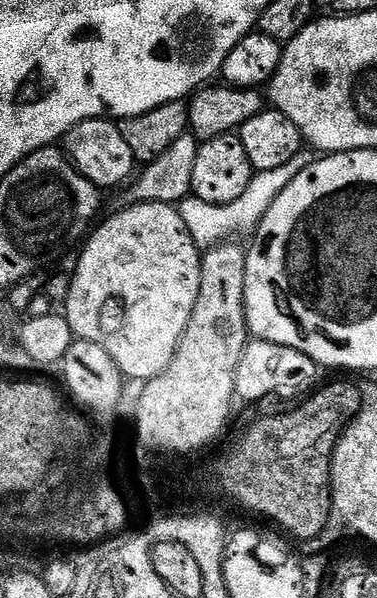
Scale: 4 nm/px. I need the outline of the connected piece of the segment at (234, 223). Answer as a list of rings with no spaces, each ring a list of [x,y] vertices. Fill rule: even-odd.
[[[304,147],[297,155],[293,155],[293,159],[289,159],[289,163],[273,167],[273,171],[256,172],[249,187],[245,187],[244,193],[228,205],[205,203],[205,199],[194,195],[178,202],[177,208],[189,235],[196,245],[210,247],[234,238],[236,236],[234,233],[250,234],[261,223],[269,207],[273,207],[273,199],[277,199],[277,195],[281,195],[281,191],[285,191],[285,187],[289,187],[289,183],[293,183],[293,179],[297,179],[297,175],[301,175],[301,171],[305,171],[305,167],[309,167],[315,160],[317,160],[316,150]]]

